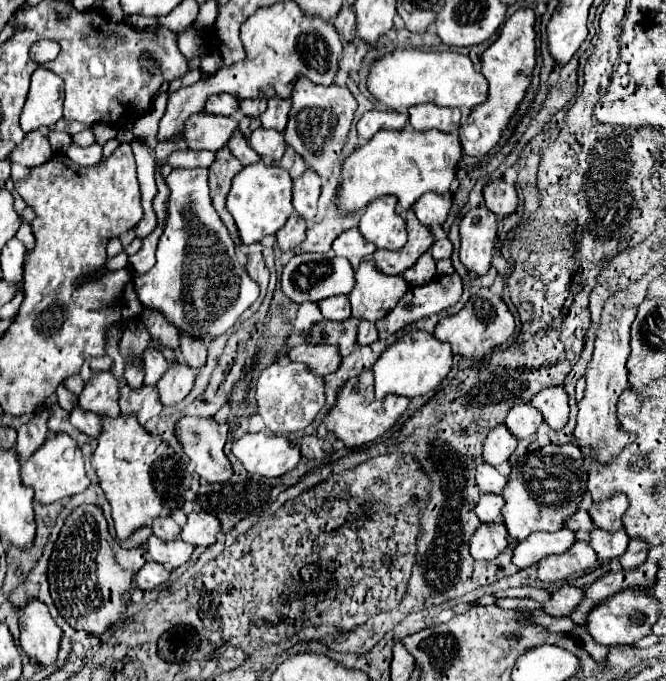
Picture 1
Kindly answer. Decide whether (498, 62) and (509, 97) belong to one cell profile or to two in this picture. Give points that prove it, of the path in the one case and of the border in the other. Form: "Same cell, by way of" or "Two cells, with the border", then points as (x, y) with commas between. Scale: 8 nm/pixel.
Same cell, by way of (510, 80)

